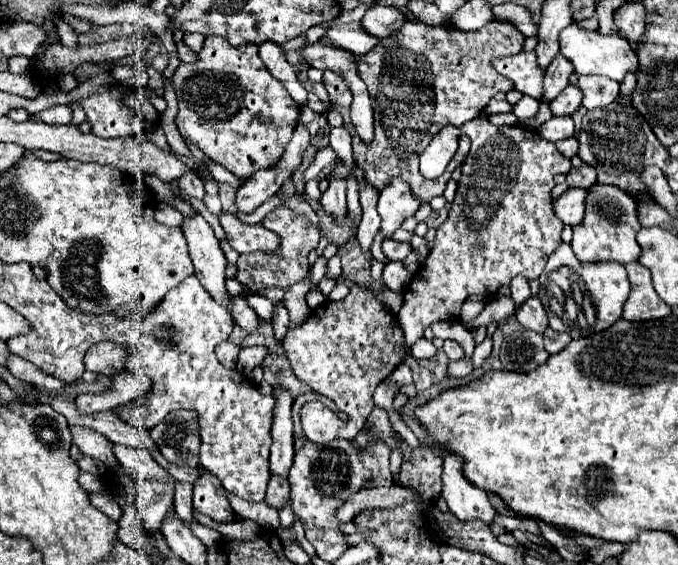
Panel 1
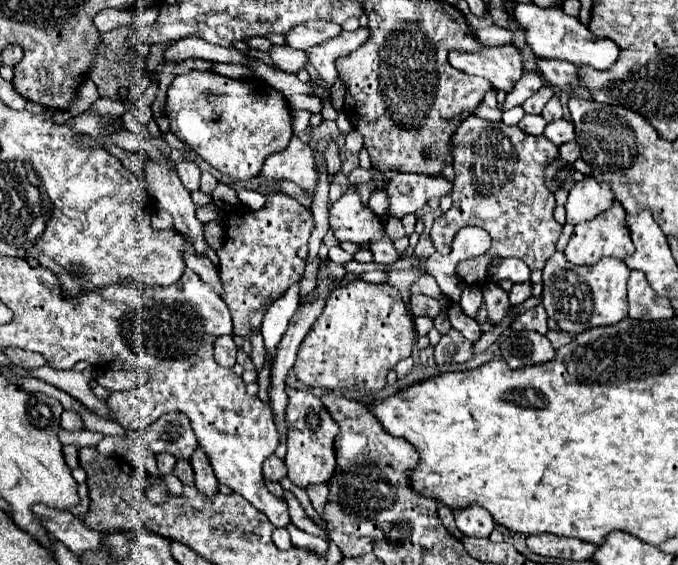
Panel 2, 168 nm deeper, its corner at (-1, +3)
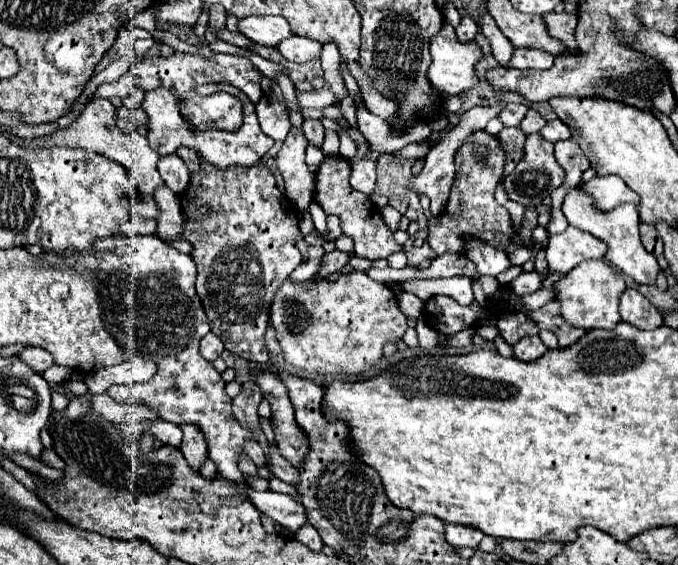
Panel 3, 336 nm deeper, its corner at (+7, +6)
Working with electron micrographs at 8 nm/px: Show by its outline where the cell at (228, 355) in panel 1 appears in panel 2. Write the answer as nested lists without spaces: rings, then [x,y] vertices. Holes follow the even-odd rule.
[[[219,336],[215,340],[215,360],[225,368],[233,368],[235,356],[237,356],[237,346],[233,342],[233,336]]]

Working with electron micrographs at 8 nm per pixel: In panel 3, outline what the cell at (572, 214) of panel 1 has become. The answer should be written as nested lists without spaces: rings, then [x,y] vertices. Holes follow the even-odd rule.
[[[615,175],[595,177],[589,183],[581,183],[581,189],[589,193],[603,211],[609,211],[621,203],[635,203],[639,207],[639,197],[623,183],[623,179]]]

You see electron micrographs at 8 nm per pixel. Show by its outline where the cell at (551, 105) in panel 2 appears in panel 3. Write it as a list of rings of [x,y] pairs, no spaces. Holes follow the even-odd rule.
[[[529,109],[527,115],[525,115],[525,119],[521,121],[521,131],[525,135],[531,135],[531,133],[539,133],[543,127],[545,127],[545,119],[537,111]]]

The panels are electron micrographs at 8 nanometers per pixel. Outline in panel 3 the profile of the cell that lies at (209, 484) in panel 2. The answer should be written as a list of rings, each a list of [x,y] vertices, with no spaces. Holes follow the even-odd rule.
[[[183,423],[181,431],[183,431],[183,441],[181,441],[179,449],[183,451],[183,455],[191,463],[191,467],[195,467],[195,471],[199,471],[201,463],[207,459],[207,441],[205,441],[201,429],[193,423]]]

